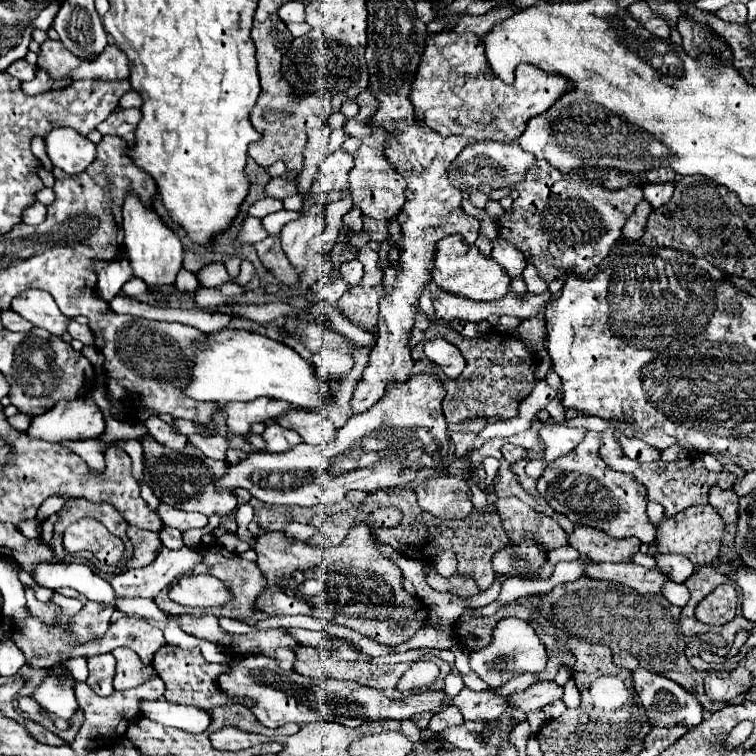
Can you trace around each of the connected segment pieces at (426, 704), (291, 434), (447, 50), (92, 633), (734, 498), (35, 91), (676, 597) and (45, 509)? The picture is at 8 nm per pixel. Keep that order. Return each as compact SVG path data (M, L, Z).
M249 655L229 663L229 673L219 675L217 685L229 697L243 697L255 701L255 707L249 707L257 721L265 727L279 727L285 723L313 723L313 721L335 721L347 727L361 727L363 721L379 719L411 719L415 713L435 713L441 709L443 701L449 699L445 691L421 689L405 699L389 699L381 691L363 687L355 681L337 681L337 679L313 679L301 675L295 669L283 669L275 657L267 655Z
M277 423L269 425L269 427L265 429L263 437L265 437L265 441L267 441L267 451L271 451L271 453L273 453L273 451L277 451L277 453L289 451L291 447L295 447L295 445L299 443L299 435L297 435L295 431L285 429L285 427L277 425Z
M503 3L481 17L465 15L457 19L451 31L429 35L411 85L411 103L419 123L431 127L441 137L461 135L473 141L513 143L523 135L531 117L547 111L571 89L567 79L549 75L533 65L521 65L515 71L515 81L511 85L499 81L491 73L479 37L489 33L495 23L501 23L515 11L517 9L511 3Z
M91 601L87 603L77 617L73 617L73 625L69 629L71 635L77 635L77 643L85 643L91 637L101 637L107 631L109 619L113 615L113 605Z
M711 487L709 491L709 503L719 511L723 521L737 523L739 519L739 495L731 489L721 489L721 487Z
M41 69L33 81L21 83L21 89L23 89L25 95L39 95L39 93L49 91L51 85L53 85L53 79L51 79L51 77Z
M667 583L663 587L663 595L677 607L683 607L687 601L689 601L689 591L687 591L687 585L685 583Z
M51 495L51 497L39 507L39 511L37 511L39 521L45 521L49 515L61 511L61 509L65 507L65 503L67 503L67 499L63 499L63 495Z

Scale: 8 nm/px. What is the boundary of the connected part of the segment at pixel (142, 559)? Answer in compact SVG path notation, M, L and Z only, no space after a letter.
M131 525L127 529L127 535L131 537L131 541L135 545L135 555L133 555L131 561L125 563L125 569L137 569L137 567L145 567L145 565L153 563L157 553L163 549L159 533L143 531L143 529Z

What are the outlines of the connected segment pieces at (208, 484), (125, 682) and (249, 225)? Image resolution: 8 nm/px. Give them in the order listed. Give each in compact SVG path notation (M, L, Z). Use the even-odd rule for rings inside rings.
M149 435L141 437L141 447L143 447L143 483L153 489L153 493L167 505L173 505L175 509L181 511L195 511L203 515L227 515L235 511L237 499L235 495L227 495L227 491L219 491L215 487L215 479L227 471L227 461L223 459L209 459L205 457L197 447L185 445L181 451L165 451L161 443L155 439L149 439Z
M119 647L113 651L113 655L117 659L117 673L113 679L115 689L137 687L155 677L153 667L143 663L135 651L131 651L127 647Z
M245 217L245 221L241 223L239 235L235 239L237 245L245 245L245 243L259 243L267 237L265 229L261 227L261 219L257 217Z

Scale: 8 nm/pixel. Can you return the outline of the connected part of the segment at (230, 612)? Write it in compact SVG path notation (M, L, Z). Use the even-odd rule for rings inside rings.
M219 543L203 547L203 557L205 557L205 561L203 561L199 567L195 567L193 573L207 573L207 575L219 577L219 579L221 579L225 585L229 585L229 589L235 593L235 599L233 599L229 605L225 605L225 607L221 607L221 609L211 609L211 615L215 615L217 619L219 619L219 617L229 617L229 619L237 619L237 621L251 619L251 617L257 613L257 609L255 609L255 599L259 597L259 593L261 593L263 587L267 585L267 579L265 579L265 575L259 571L257 563L247 561L247 559L243 559L241 555L233 553L233 551L227 551L227 549L225 549L223 545L219 545Z

